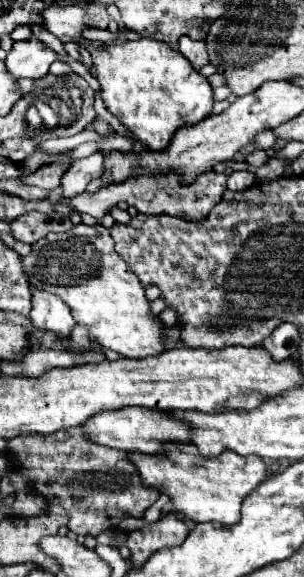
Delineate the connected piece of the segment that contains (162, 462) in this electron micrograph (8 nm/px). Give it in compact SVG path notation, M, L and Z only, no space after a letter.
M167 443L156 455L128 453L128 459L136 465L146 487L154 487L168 495L174 511L192 519L194 523L218 521L222 525L234 525L240 521L240 505L244 497L266 479L266 465L256 455L240 457L238 453L224 451L218 457L204 459L196 453L194 445Z

